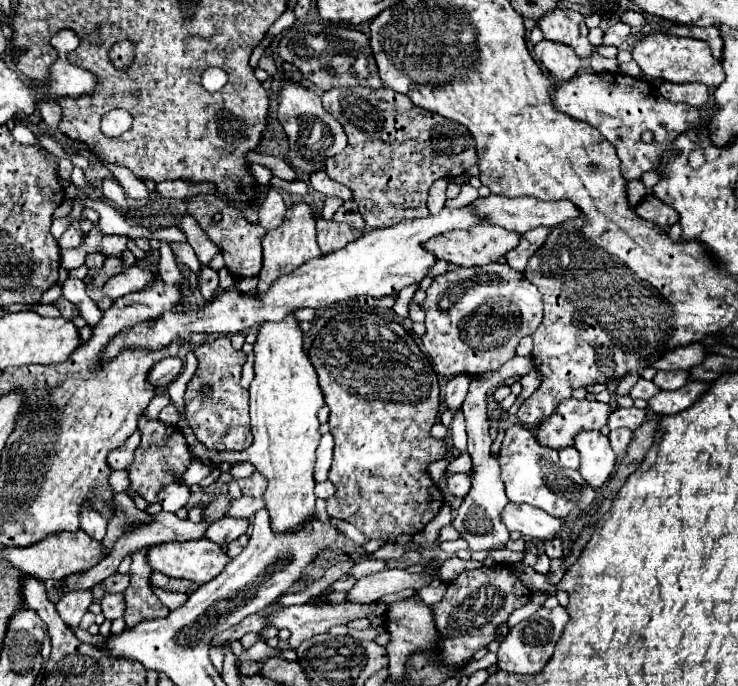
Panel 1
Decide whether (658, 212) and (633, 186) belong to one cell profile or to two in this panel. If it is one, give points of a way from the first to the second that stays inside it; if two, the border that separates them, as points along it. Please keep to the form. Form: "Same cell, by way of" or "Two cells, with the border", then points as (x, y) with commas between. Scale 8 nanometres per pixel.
Two cells, with the border (634, 209), (636, 209), (636, 206), (643, 199), (645, 199), (646, 196), (653, 195)

